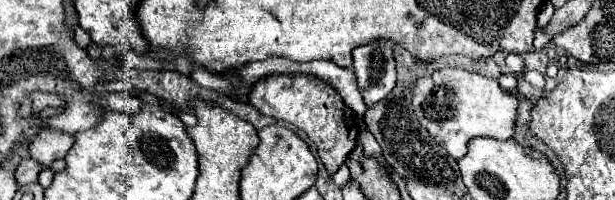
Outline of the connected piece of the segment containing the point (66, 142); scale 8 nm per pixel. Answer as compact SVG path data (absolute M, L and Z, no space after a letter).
M41 128L35 134L35 138L29 146L29 152L31 152L31 158L39 160L45 168L49 168L53 160L65 158L65 154L73 146L73 142L75 142L73 134L53 130L53 128Z

